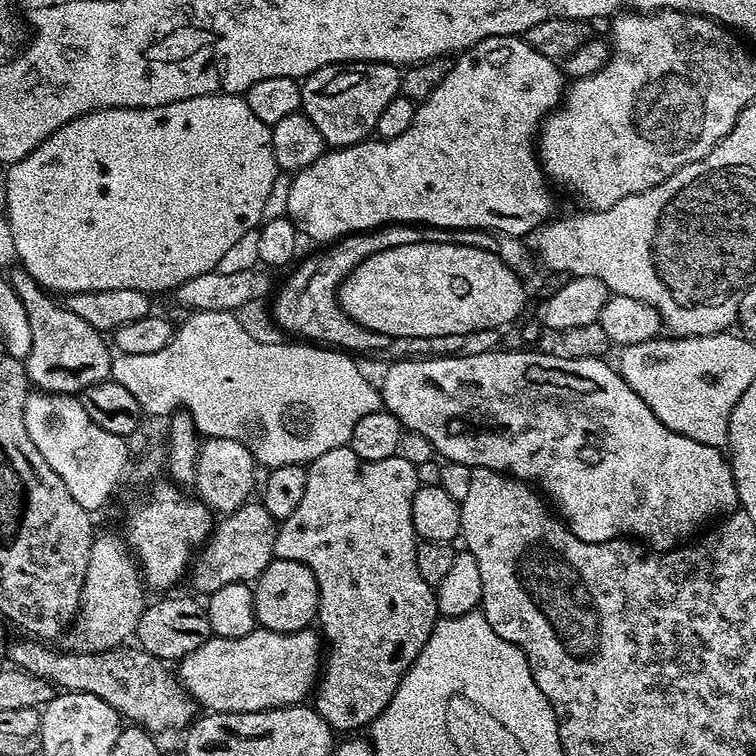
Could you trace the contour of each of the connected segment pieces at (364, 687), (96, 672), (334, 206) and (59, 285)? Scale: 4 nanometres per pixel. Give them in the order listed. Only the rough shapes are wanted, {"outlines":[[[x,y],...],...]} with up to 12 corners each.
{"outlines":[[[307,465],[275,559],[314,570],[316,713],[386,710],[438,619],[416,465]],[[11,645],[17,668],[94,694],[153,734],[187,729],[198,705],[139,646],[55,652]],[[520,36],[451,61],[404,134],[325,151],[286,215],[527,237],[557,61]],[[240,94],[96,108],[6,168],[56,294],[174,290],[259,229]]]}

